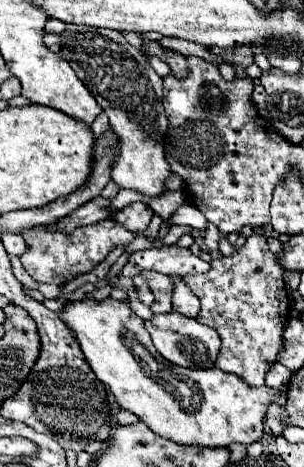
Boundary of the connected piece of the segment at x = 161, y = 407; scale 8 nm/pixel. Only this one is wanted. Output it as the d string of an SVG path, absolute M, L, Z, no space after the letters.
M112 297L104 301L74 301L66 303L60 319L74 331L76 341L82 347L82 353L86 355L86 361L90 363L96 377L110 387L112 395L116 397L116 403L138 415L142 423L146 423L156 435L162 435L164 439L170 439L178 445L198 445L198 447L228 447L230 443L242 443L250 445L256 443L262 437L264 429L264 415L266 405L288 390L283 386L280 390L270 387L250 387L248 383L240 381L238 375L220 371L218 367L212 369L182 369L170 361L164 361L162 355L156 351L156 347L150 341L148 331L144 329L144 321L134 315L134 311Z

